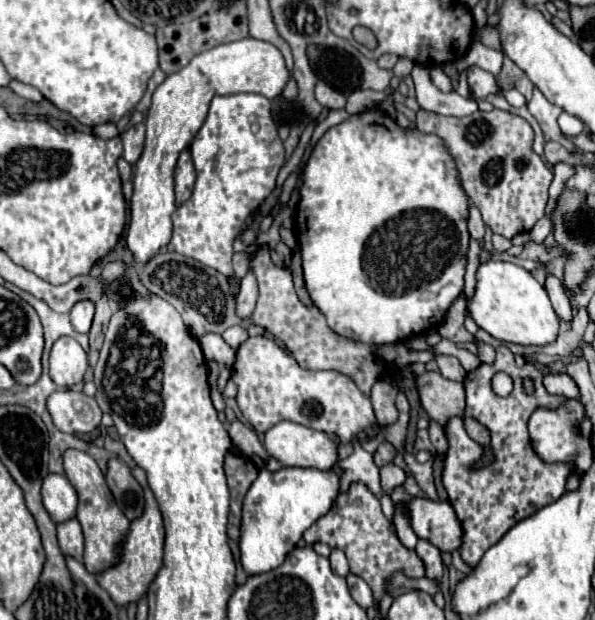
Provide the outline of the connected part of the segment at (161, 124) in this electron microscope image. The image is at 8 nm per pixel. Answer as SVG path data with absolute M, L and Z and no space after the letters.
M243 38L237 42L221 44L209 52L193 56L193 60L181 70L169 74L165 82L155 90L153 104L145 118L147 140L145 150L137 164L133 166L133 198L131 198L131 222L127 230L127 248L131 250L137 264L147 264L157 250L171 242L171 214L175 210L173 196L173 170L177 156L183 148L191 144L195 132L203 126L207 118L209 102L215 94L241 94L253 92L269 100L283 92L289 78L285 60L281 52L263 40Z

